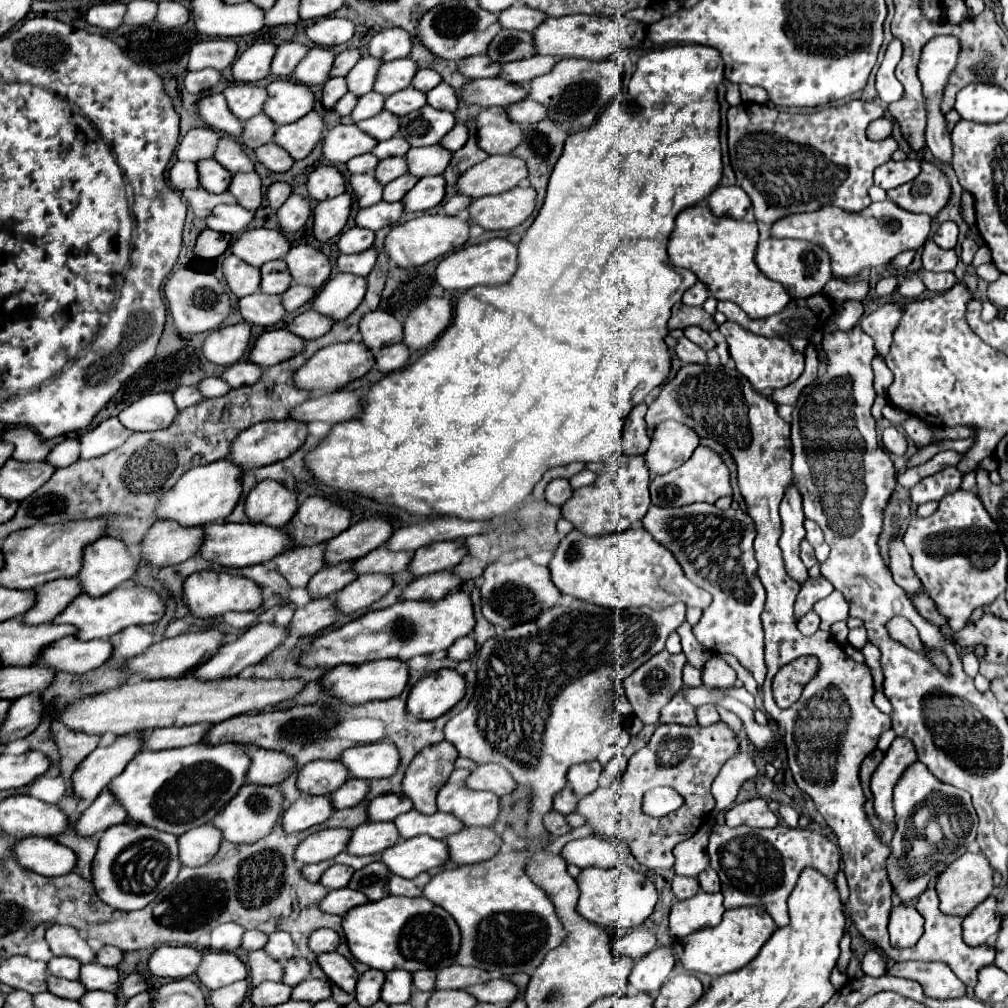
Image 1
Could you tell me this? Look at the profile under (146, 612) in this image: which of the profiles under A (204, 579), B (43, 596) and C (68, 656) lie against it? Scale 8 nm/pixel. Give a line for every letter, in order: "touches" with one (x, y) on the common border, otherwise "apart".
A: apart
B: touches (66, 606)
C: touches (91, 639)

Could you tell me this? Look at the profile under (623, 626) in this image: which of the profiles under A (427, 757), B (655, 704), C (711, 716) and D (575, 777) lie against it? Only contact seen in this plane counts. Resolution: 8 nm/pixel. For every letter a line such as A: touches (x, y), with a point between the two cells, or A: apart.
A: touches (453, 746)
B: touches (639, 667)
C: apart
D: touches (575, 764)

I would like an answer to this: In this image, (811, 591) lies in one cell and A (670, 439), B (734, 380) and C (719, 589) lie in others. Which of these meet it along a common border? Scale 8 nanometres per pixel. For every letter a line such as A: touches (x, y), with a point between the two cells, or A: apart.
A: apart
B: touches (793, 604)
C: apart

